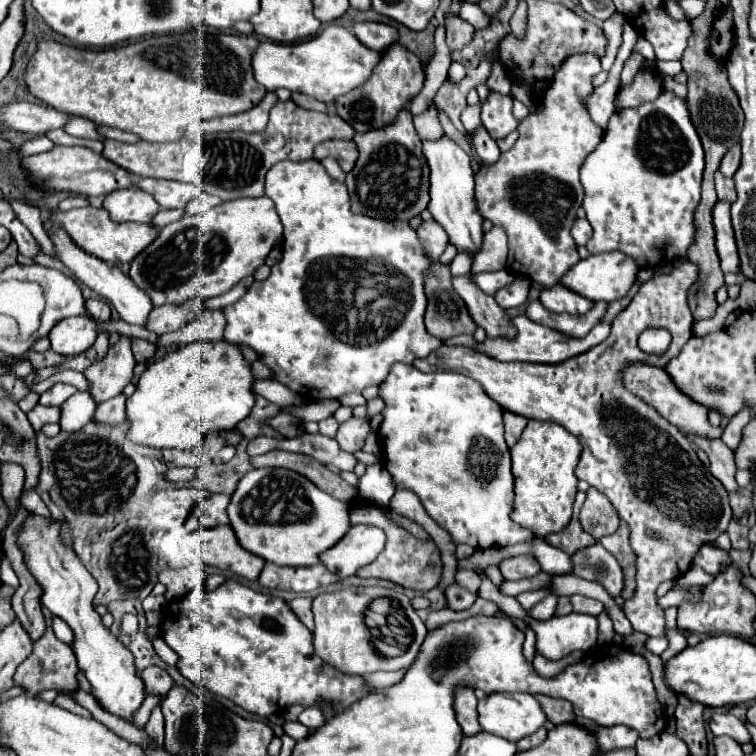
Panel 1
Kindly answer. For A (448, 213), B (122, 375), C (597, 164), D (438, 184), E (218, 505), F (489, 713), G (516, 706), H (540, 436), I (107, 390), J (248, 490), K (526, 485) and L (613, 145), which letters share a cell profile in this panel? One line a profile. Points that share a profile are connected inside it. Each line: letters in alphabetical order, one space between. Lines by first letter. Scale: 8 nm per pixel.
A D
B I
C L
E
F G
H K
J

